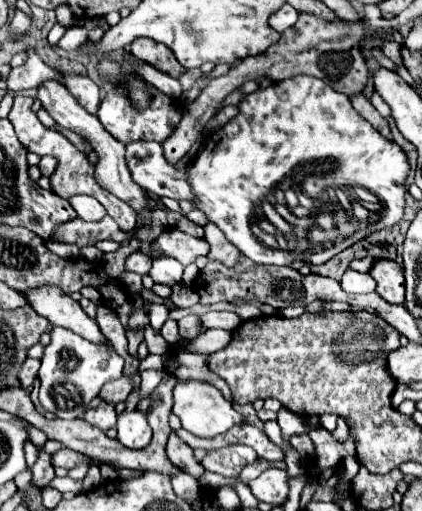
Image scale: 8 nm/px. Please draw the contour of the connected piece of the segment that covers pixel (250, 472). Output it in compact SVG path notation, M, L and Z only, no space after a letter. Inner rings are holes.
M258 459L258 461L254 461L254 463L250 463L250 465L246 465L246 467L242 469L240 479L242 479L244 483L248 483L250 479L258 477L262 471L272 469L272 467L276 467L276 469L284 469L284 471L286 471L286 463L284 463L284 461L264 461L264 459Z

